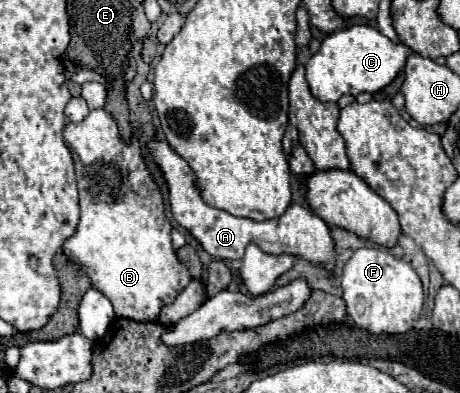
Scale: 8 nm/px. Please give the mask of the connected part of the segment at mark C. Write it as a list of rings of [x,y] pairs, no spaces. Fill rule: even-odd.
[[[354,24],[344,30],[332,32],[306,64],[306,80],[312,94],[322,102],[338,102],[340,96],[360,92],[378,92],[388,86],[404,68],[410,50],[402,42],[392,42],[378,28]]]

